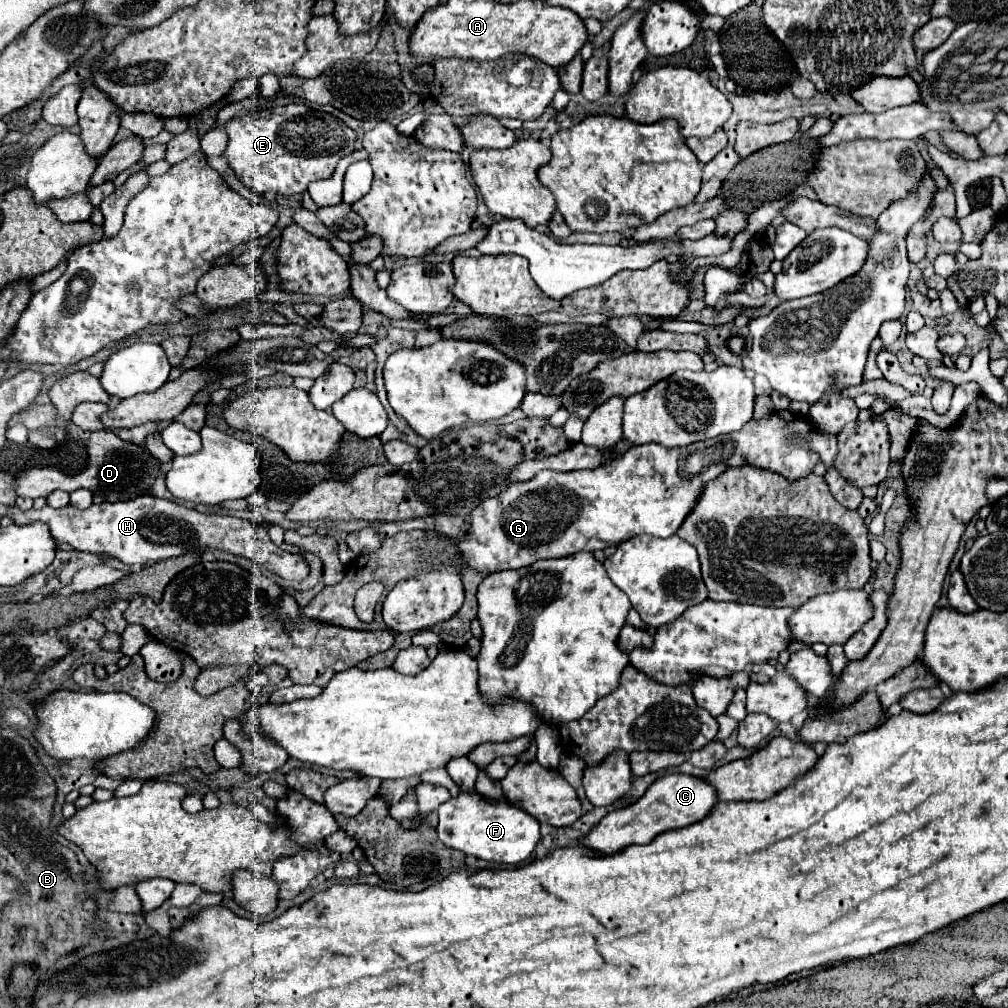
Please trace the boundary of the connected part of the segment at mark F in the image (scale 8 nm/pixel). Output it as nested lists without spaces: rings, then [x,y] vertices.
[[[455,758],[447,764],[447,772],[459,786],[459,794],[439,806],[439,840],[463,854],[477,856],[481,860],[491,860],[499,864],[519,864],[527,860],[539,842],[539,822],[525,810],[503,802],[489,800],[475,790],[475,778],[479,768],[469,758]]]

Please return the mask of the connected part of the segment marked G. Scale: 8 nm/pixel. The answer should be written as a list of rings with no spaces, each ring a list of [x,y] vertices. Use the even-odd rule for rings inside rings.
[[[775,410],[775,412],[771,412],[771,414],[767,414],[767,416],[759,418],[759,420],[757,420],[757,418],[751,418],[751,420],[743,426],[743,430],[731,432],[731,436],[729,436],[729,434],[727,434],[727,436],[719,436],[719,438],[711,440],[709,444],[705,442],[703,446],[691,444],[691,446],[685,446],[685,448],[673,448],[673,450],[669,450],[669,448],[655,446],[655,444],[643,444],[643,446],[631,446],[623,456],[615,458],[613,462],[601,464],[601,466],[595,468],[595,470],[577,470],[577,472],[551,472],[551,470],[543,470],[543,472],[535,474],[529,482],[515,482],[515,484],[511,484],[505,492],[501,492],[499,496],[487,498],[485,502],[481,502],[481,504],[471,512],[469,538],[463,540],[463,542],[459,542],[459,546],[461,546],[461,550],[463,550],[465,560],[467,560],[473,568],[477,568],[477,570],[481,570],[481,572],[499,572],[499,570],[529,566],[529,564],[533,564],[533,562],[537,562],[537,560],[543,560],[543,558],[561,558],[561,556],[569,556],[569,554],[575,554],[575,552],[581,552],[581,550],[585,550],[585,552],[605,550],[605,548],[611,546],[611,544],[621,544],[621,542],[625,542],[625,540],[629,540],[629,538],[633,538],[633,536],[639,536],[639,534],[651,534],[651,536],[659,536],[659,538],[669,538],[669,536],[673,536],[673,534],[681,528],[681,524],[685,522],[685,518],[693,512],[695,504],[699,502],[699,498],[701,498],[701,494],[703,494],[703,486],[705,486],[709,480],[715,480],[719,474],[723,474],[723,472],[729,470],[729,468],[739,468],[739,466],[745,466],[745,462],[747,462],[747,464],[753,466],[753,468],[777,472],[777,474],[781,474],[787,482],[795,482],[795,480],[799,480],[799,478],[809,476],[809,474],[813,472],[813,468],[821,462],[821,458],[819,458],[819,454],[813,452],[811,448],[799,446],[795,438],[807,438],[807,436],[811,436],[813,432],[815,432],[815,428],[811,426],[811,422],[809,422],[805,416],[795,416],[795,414],[789,412],[789,410]],[[699,448],[701,448],[701,452],[703,452],[703,448],[705,448],[705,450],[709,448],[709,454],[705,454],[705,458],[703,458],[703,456],[699,454]]]

